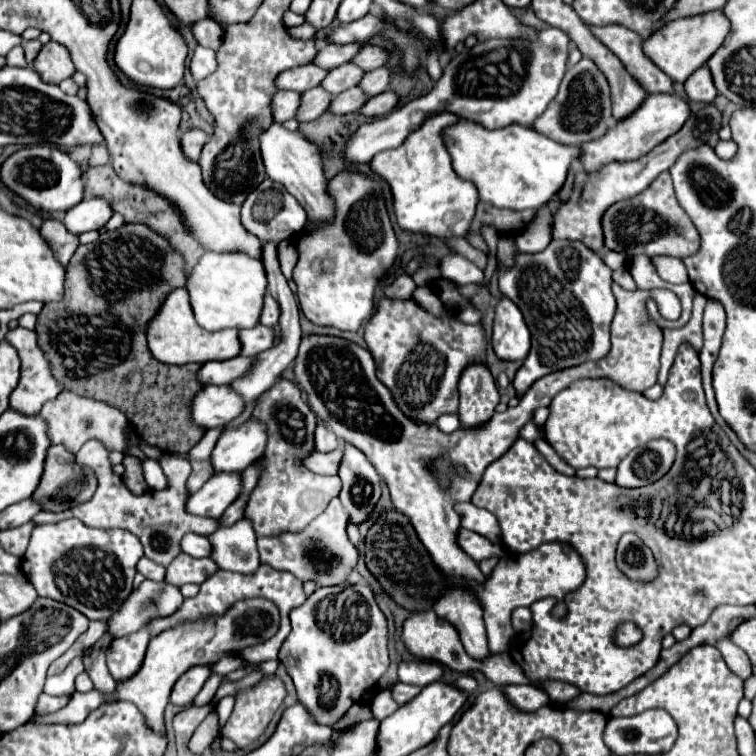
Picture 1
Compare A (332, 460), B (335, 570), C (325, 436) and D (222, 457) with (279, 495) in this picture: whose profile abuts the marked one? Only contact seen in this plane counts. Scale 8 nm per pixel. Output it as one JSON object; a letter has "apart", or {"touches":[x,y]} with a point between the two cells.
{"A":{"touches":[313,471]},"B":{"touches":[301,529]},"C":{"touches":[313,437]},"D":{"touches":[266,431]}}

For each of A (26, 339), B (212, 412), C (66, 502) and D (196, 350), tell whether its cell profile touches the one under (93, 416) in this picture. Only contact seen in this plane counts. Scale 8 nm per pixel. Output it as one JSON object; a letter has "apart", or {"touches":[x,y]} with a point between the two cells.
{"A":{"touches":[48,400]},"B":"apart","C":{"touches":[65,446]},"D":"apart"}

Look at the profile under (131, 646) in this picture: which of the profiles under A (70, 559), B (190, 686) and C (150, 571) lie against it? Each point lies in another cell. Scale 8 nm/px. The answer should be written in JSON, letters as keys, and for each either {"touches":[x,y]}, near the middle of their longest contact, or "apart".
{"A":"apart","B":"apart","C":"apart"}

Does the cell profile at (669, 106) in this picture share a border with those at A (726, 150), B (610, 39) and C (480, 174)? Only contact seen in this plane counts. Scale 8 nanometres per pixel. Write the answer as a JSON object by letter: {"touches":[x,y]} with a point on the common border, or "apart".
{"A":"apart","B":{"touches":[663,91]},"C":{"touches":[581,153]}}

